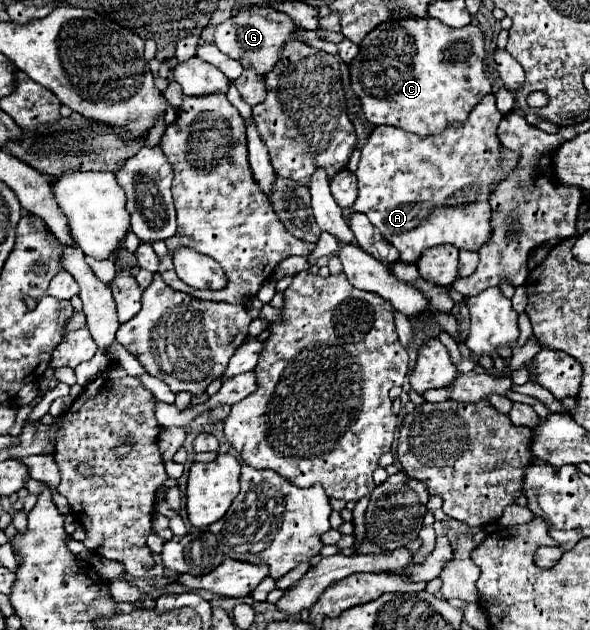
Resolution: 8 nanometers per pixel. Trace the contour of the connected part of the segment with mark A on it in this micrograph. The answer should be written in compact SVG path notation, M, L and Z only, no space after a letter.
M494 93L486 95L468 115L464 123L448 125L440 135L420 137L416 133L406 133L398 127L376 127L362 147L358 177L358 201L354 211L364 213L374 227L392 243L404 263L416 263L424 249L434 245L450 243L456 249L478 252L490 237L490 193L496 185L518 165L520 155L504 151L498 139L498 125L502 113L494 105Z

